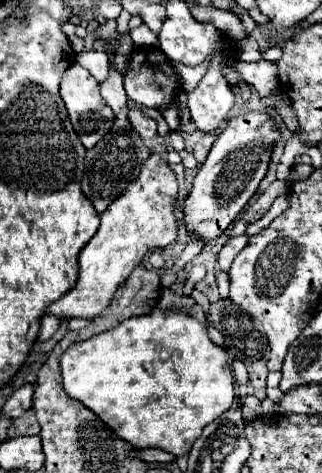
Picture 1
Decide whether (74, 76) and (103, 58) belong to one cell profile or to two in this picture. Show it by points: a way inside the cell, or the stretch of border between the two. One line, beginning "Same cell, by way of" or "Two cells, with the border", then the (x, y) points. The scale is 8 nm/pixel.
Two cells, with the border (75, 61), (80, 66), (83, 66), (85, 69), (88, 69), (89, 73), (91, 73), (91, 75), (93, 75), (93, 77), (100, 84)

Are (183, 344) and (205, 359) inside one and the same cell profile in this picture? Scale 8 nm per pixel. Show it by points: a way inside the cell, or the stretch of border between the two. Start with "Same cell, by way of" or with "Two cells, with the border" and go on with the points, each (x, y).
Same cell, by way of (196, 363)

